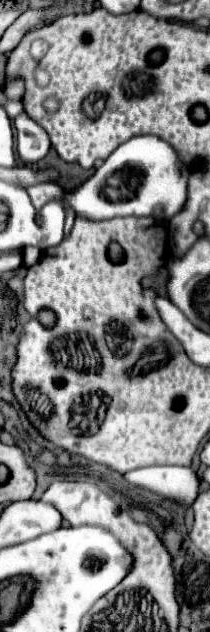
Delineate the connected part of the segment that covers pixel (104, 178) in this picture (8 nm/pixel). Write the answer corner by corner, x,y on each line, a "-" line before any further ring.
136,136
120,144
88,182
72,194
66,192
66,200
76,216
88,216
90,220
116,216
154,216
170,220
186,202
188,178
188,164
180,160
178,152
168,142
158,136

